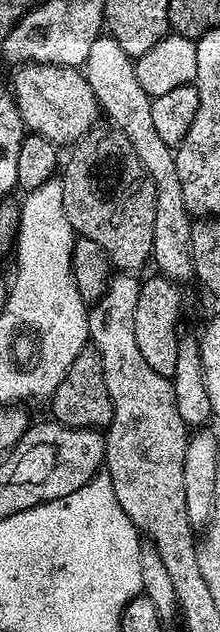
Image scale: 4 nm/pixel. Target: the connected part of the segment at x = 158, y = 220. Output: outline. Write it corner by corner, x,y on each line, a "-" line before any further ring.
102,33
90,48
90,57
86,57
83,68
90,89
94,89
94,97
98,101
101,112
107,122
134,145
134,153
138,153
138,161
146,169
146,173
154,181
156,200
154,201
154,245
151,262
156,263
155,270
165,279
171,279
177,285
192,283
192,254
190,253
190,233
193,216
186,205
186,197
182,197
182,181
178,181
178,165
173,148
162,141
162,137
154,126
154,117
150,113
152,99
138,85
138,75
133,56
118,45
114,36

